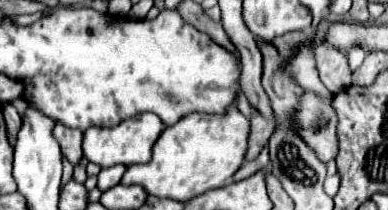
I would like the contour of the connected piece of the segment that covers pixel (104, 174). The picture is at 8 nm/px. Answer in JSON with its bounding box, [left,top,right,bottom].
[97,165,125,191]

